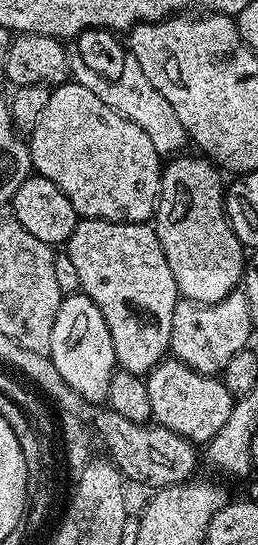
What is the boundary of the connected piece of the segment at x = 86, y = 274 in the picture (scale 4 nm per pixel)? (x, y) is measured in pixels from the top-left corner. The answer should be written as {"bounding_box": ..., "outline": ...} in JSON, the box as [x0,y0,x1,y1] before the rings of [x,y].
{"bounding_box":[66,219,178,376],"outline":[[[80,219],[66,244],[72,271],[80,278],[79,290],[102,309],[106,317],[106,329],[110,329],[110,341],[114,341],[116,365],[119,370],[147,376],[170,351],[172,318],[178,302],[174,273],[162,253],[162,245],[156,236],[155,226],[148,223],[115,223],[105,219]]]}

